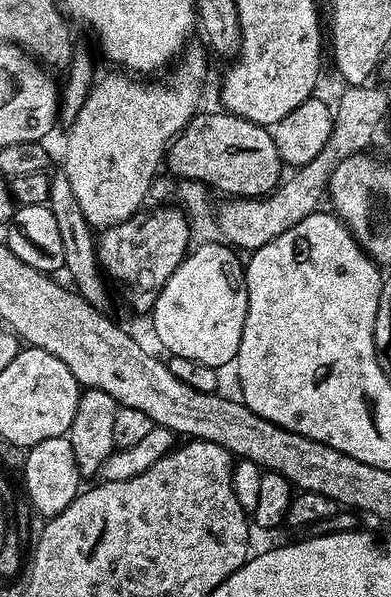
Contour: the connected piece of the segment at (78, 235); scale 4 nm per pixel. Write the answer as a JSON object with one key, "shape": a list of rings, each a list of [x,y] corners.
{"shape":[[[63,168],[54,169],[50,173],[47,203],[55,221],[58,223],[59,232],[62,233],[63,252],[64,252],[64,269],[68,271],[73,278],[72,285],[81,298],[87,300],[96,310],[105,312],[110,308],[109,294],[105,286],[106,279],[97,260],[96,237],[89,221],[80,211],[79,200],[72,191],[71,182]]]}

